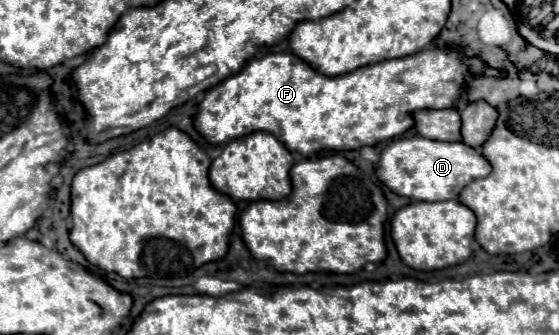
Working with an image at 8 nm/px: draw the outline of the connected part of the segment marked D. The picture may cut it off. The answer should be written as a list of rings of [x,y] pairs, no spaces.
[[[420,135],[400,137],[390,141],[376,165],[376,177],[396,195],[416,201],[446,201],[456,199],[458,193],[474,179],[482,179],[492,171],[484,155],[464,143],[430,141]]]

